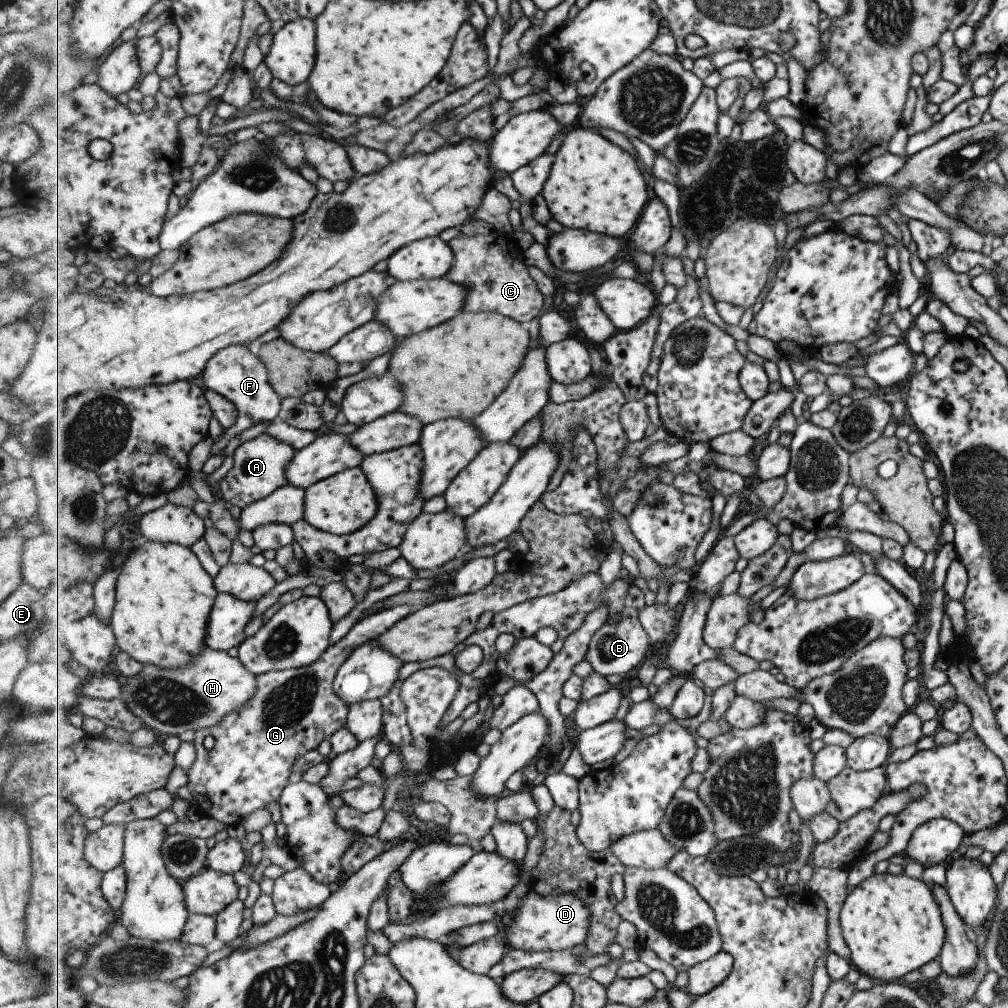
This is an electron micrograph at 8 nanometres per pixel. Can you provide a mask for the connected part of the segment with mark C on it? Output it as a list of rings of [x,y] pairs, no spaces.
[[[492,231],[488,235],[466,236],[461,234],[451,239],[449,244],[454,250],[456,259],[454,268],[445,277],[469,288],[468,302],[463,312],[495,311],[504,314],[506,317],[518,320],[526,326],[528,322],[533,322],[537,316],[545,312],[543,294],[537,288],[537,284],[531,278],[531,274],[527,272],[528,266],[526,265],[523,248],[518,247],[511,236],[512,233]]]

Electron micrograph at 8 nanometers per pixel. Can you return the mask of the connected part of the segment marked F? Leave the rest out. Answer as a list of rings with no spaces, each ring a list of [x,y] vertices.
[[[231,345],[219,351],[207,363],[206,370],[201,374],[199,382],[205,389],[211,389],[228,398],[239,412],[237,422],[231,428],[223,429],[223,435],[215,441],[211,454],[221,453],[232,438],[255,426],[257,423],[273,423],[279,419],[282,411],[282,399],[270,383],[270,370],[260,360],[258,354],[253,354],[247,345]]]

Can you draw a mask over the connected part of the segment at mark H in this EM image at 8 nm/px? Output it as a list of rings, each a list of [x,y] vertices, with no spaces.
[[[209,648],[185,667],[166,669],[157,665],[144,665],[144,669],[137,676],[127,679],[126,684],[122,686],[123,700],[143,724],[156,729],[161,738],[171,734],[183,734],[187,730],[198,733],[200,730],[213,728],[232,713],[241,711],[257,694],[257,675],[248,671],[246,664],[243,664],[238,656],[229,656],[224,650]]]

